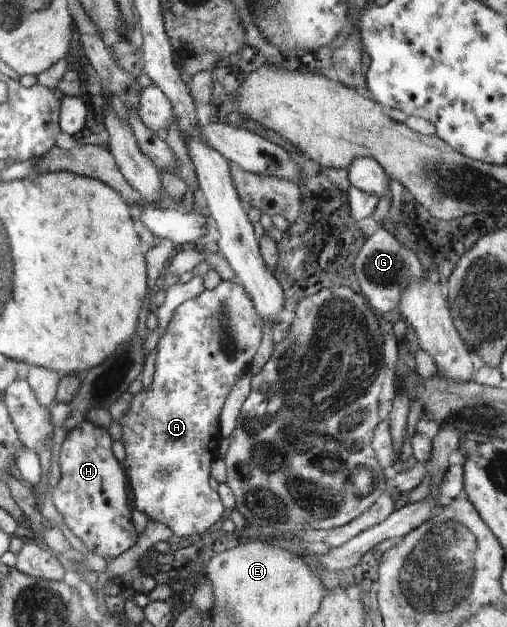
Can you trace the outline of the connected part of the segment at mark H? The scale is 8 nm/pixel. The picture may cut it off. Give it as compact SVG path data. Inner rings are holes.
M84 420L68 432L58 456L61 478L51 491L53 502L66 526L82 540L88 551L106 560L131 549L139 538L131 515L134 509L131 491L127 476L114 460L112 438L108 430Z

